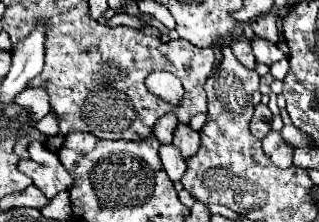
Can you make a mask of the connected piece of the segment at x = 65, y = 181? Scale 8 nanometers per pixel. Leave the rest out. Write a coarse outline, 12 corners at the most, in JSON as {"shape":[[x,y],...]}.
{"shape":[[42,143],[28,145],[16,167],[52,199],[72,175]]}

